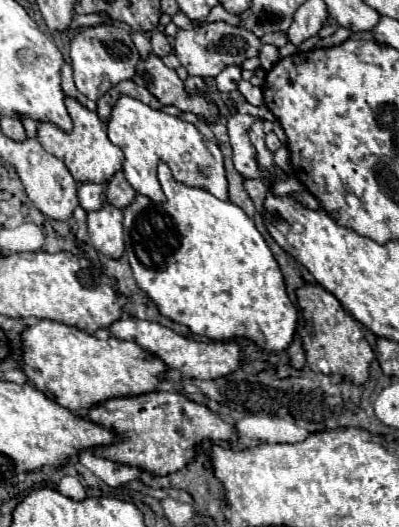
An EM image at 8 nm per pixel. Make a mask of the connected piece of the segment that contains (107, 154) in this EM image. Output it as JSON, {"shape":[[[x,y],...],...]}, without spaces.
{"shape":[[[65,97],[65,107],[71,113],[73,131],[65,133],[63,129],[57,129],[57,125],[49,121],[39,121],[37,123],[37,141],[43,145],[45,151],[59,157],[77,181],[93,181],[93,183],[109,181],[111,175],[121,169],[123,157],[121,157],[121,149],[117,149],[109,141],[107,125],[97,117],[95,111],[89,111],[85,105],[81,105],[73,97]]]}

